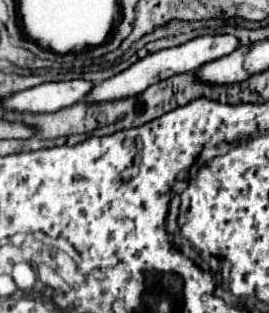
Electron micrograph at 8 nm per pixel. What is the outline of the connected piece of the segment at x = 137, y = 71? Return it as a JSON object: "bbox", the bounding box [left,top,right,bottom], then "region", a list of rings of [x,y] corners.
{"bbox":[84,34,240,102],"region":[[[220,34],[220,36],[200,36],[200,38],[194,38],[182,46],[176,46],[176,48],[168,48],[168,50],[160,50],[160,52],[154,52],[142,60],[138,60],[136,64],[132,64],[128,70],[120,72],[118,76],[110,78],[110,80],[104,80],[102,84],[96,84],[90,94],[84,98],[86,102],[108,102],[108,100],[120,100],[120,98],[128,98],[128,96],[136,96],[140,92],[144,92],[150,84],[156,84],[160,80],[166,80],[174,74],[182,74],[182,72],[194,72],[198,70],[200,66],[212,62],[212,60],[218,60],[222,56],[228,56],[230,52],[234,52],[236,48],[240,46],[238,38],[236,36],[230,36],[230,34]]]}

